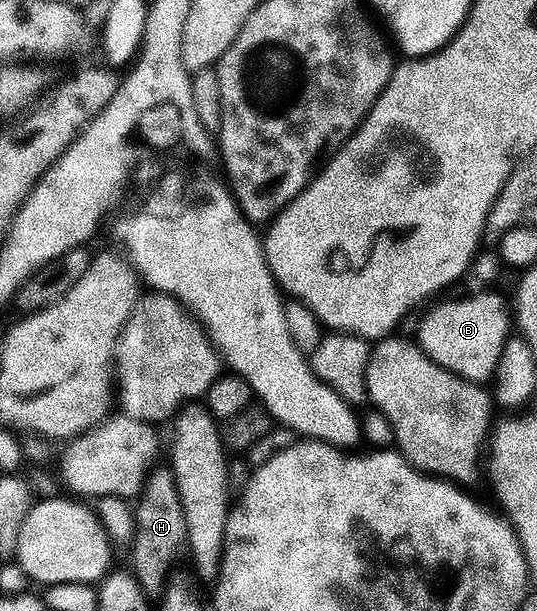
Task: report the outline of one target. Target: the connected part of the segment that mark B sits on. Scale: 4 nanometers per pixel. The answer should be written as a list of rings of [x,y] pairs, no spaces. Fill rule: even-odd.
[[[494,290],[478,291],[482,292],[466,296],[463,300],[446,300],[436,305],[419,322],[416,343],[441,368],[447,368],[463,380],[486,382],[493,377],[500,354],[511,335],[512,316],[508,311],[508,300],[504,297],[490,292]]]

